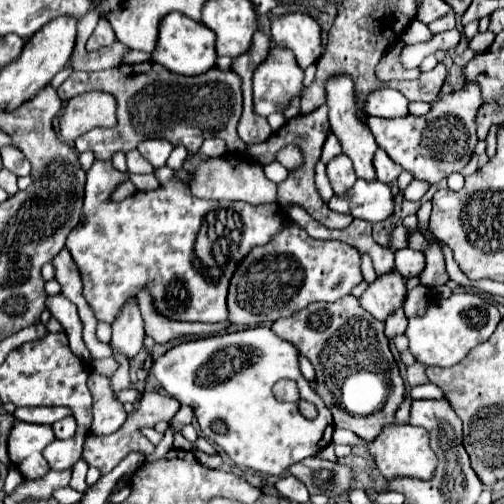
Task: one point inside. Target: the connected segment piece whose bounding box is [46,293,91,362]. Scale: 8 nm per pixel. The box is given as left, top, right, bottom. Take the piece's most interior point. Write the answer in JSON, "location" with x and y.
{"location":[65,311]}

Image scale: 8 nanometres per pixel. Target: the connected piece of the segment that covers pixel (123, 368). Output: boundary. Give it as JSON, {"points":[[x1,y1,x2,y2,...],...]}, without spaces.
{"points":[[112,351,112,355,114,355,114,359,118,361,118,369,116,369,116,373,112,375,112,389,114,389,114,391,120,391,120,389,130,387,128,359,126,359,126,355,122,355,122,353,118,353,118,351]]}

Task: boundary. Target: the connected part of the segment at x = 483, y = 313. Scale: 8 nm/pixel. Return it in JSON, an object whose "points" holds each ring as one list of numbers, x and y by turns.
{"points":[[472,291,452,293,448,299,436,299,436,303,430,301,424,315,416,315,408,319,406,337,410,341,410,353,418,363,426,367,456,365,470,353,470,349,484,343,494,333,500,321,502,321,500,311,484,297,474,295]]}

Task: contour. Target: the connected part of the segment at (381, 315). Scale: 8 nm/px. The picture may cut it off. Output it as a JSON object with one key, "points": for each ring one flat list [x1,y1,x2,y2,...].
{"points":[[398,273,378,277,360,297,360,305,378,321,386,321,406,297,406,281]]}

